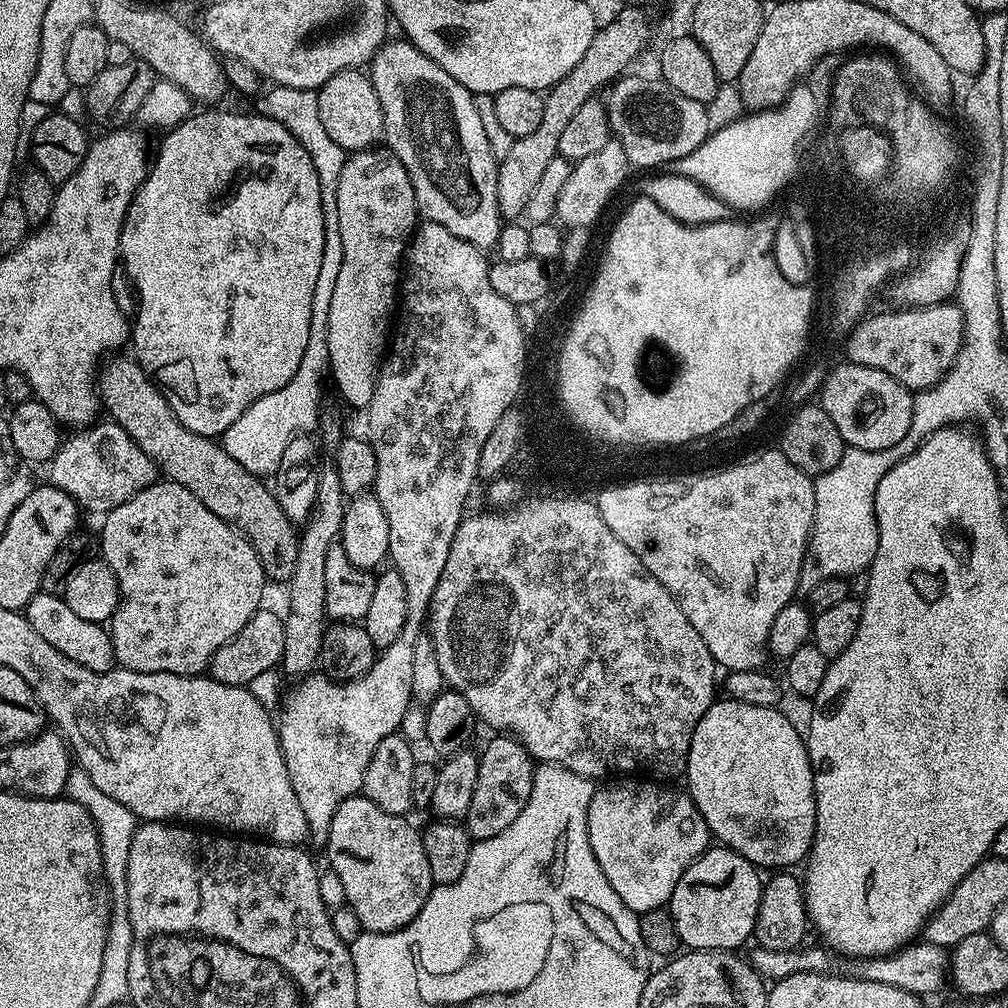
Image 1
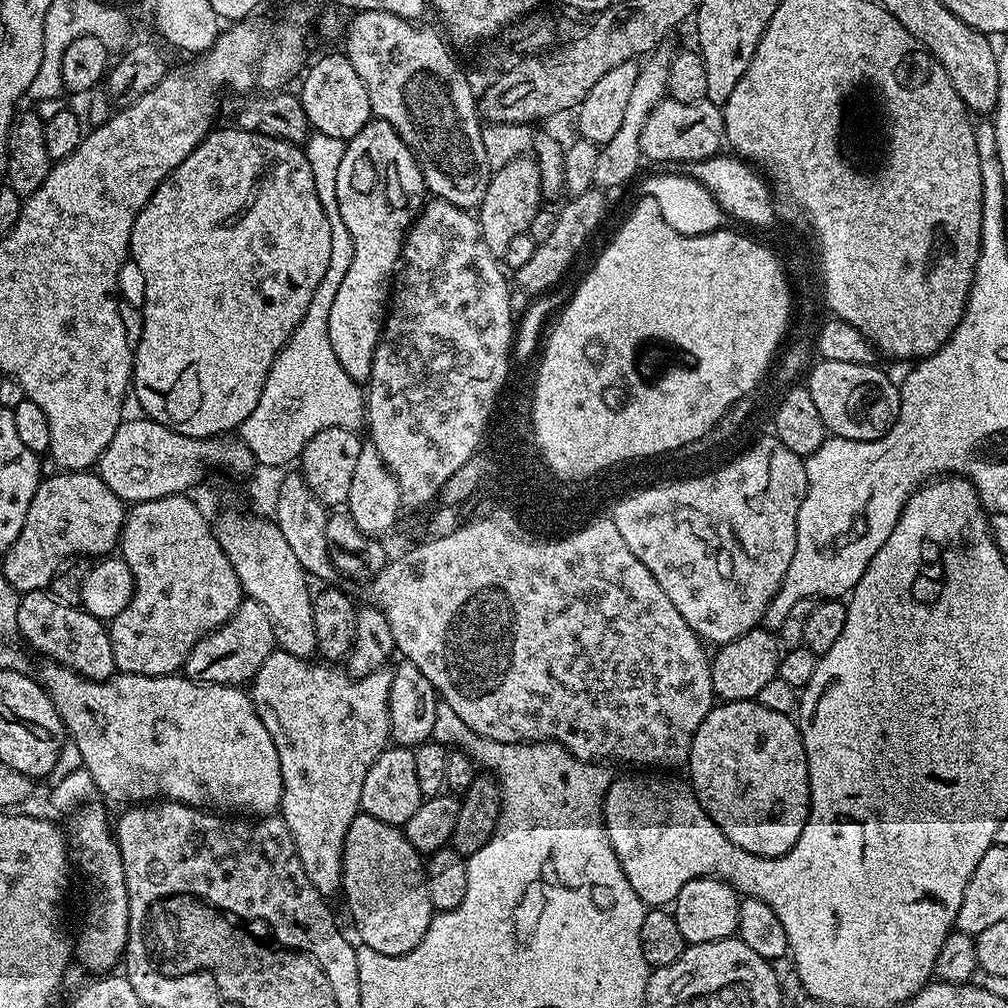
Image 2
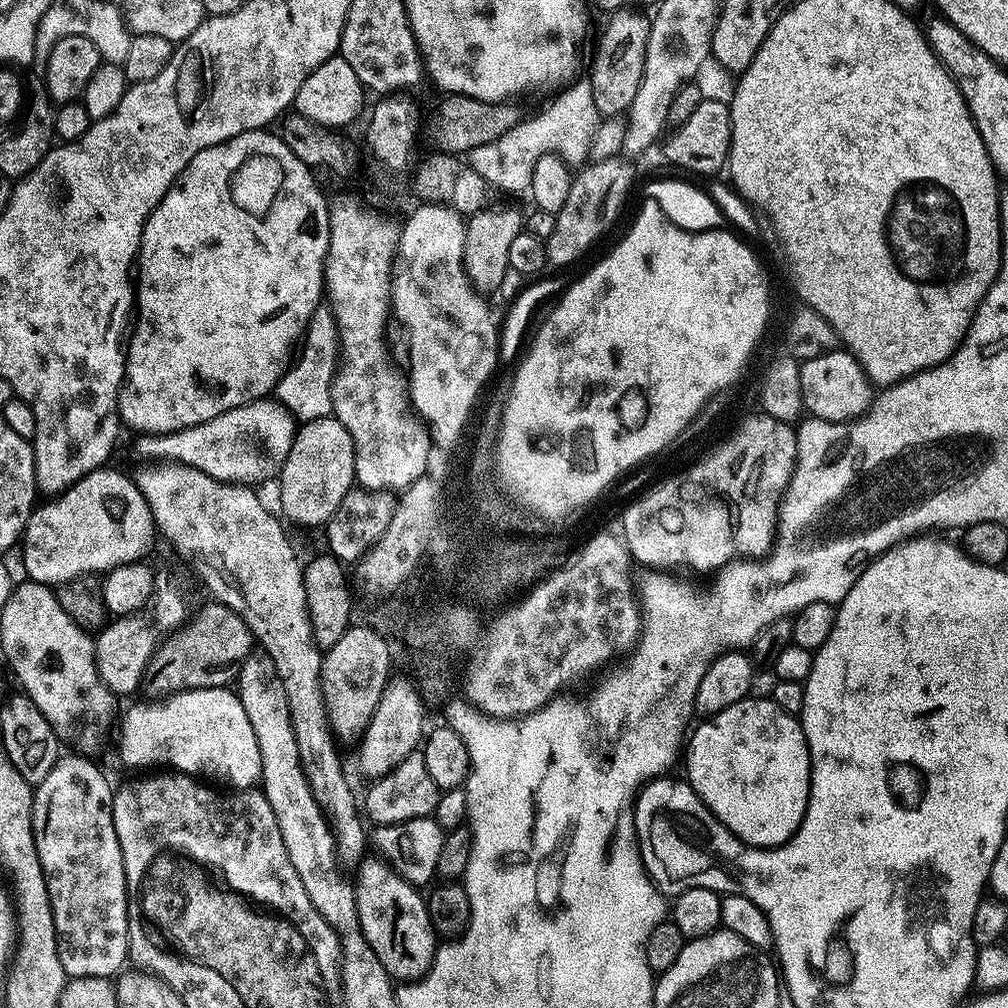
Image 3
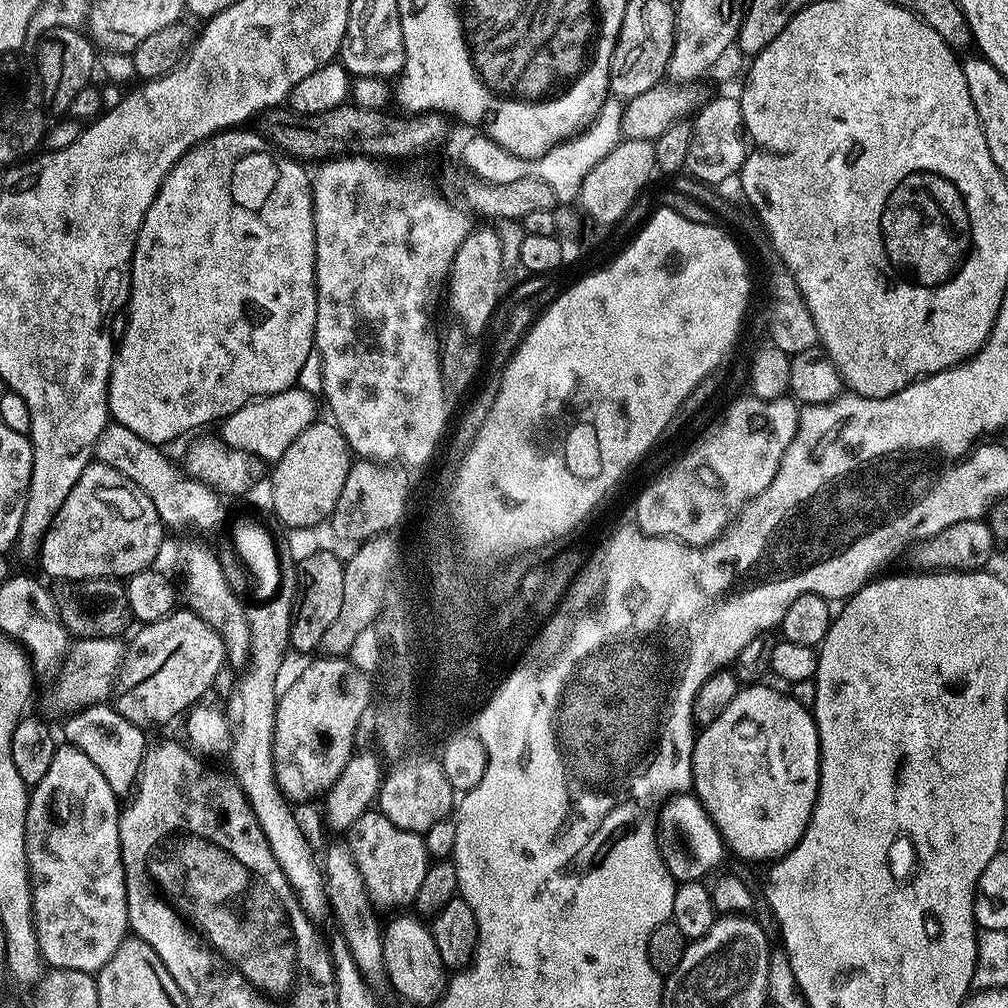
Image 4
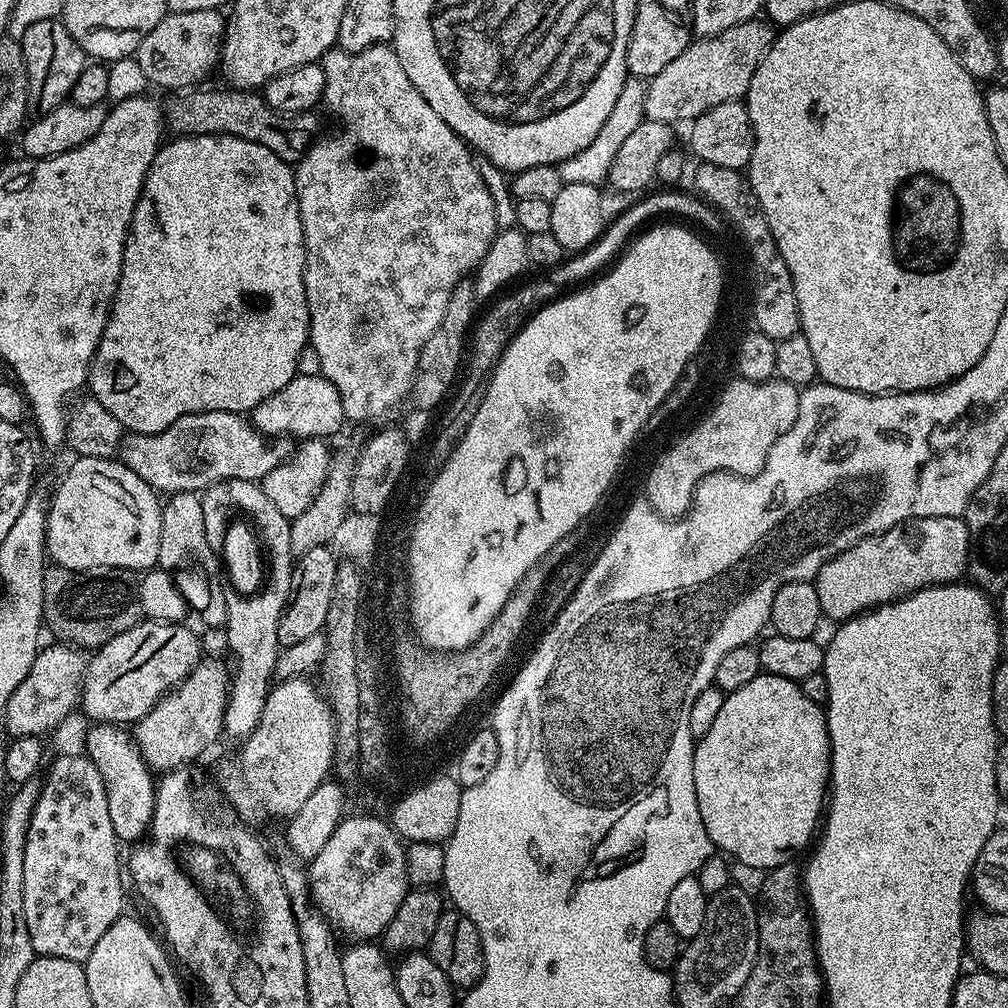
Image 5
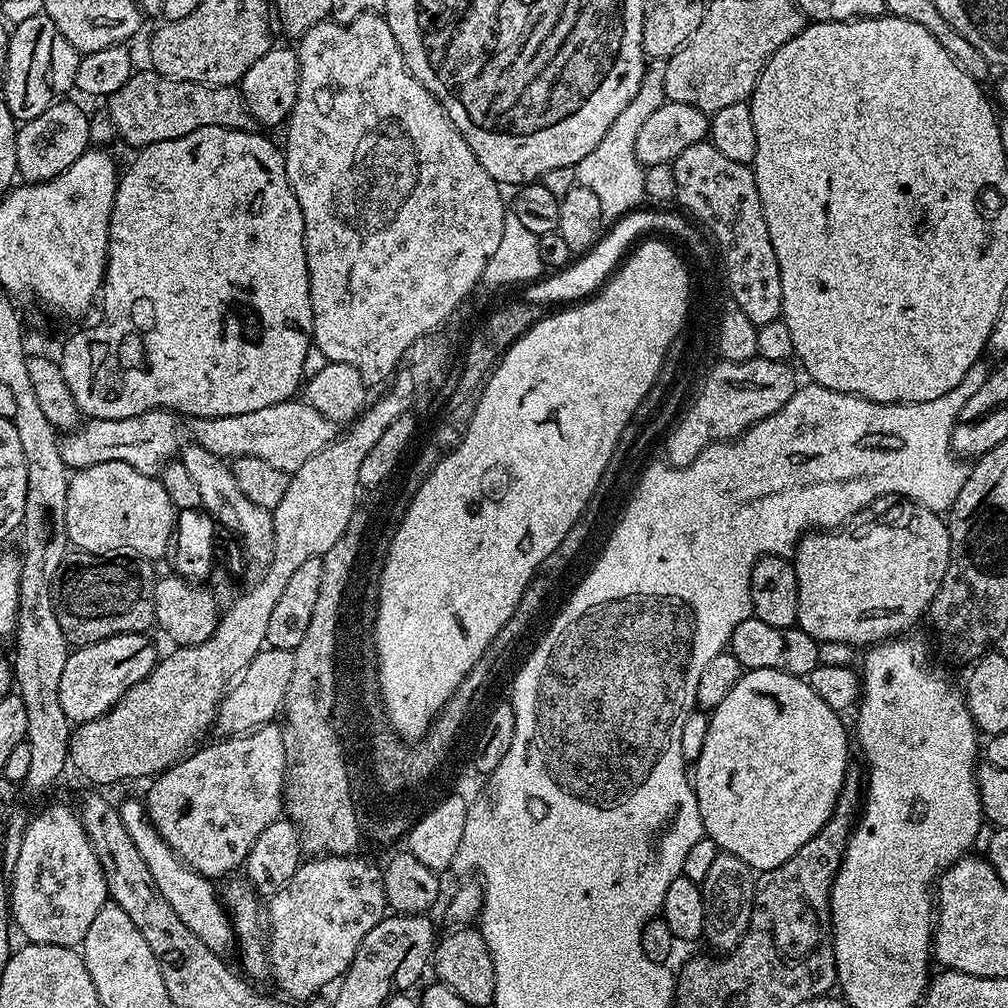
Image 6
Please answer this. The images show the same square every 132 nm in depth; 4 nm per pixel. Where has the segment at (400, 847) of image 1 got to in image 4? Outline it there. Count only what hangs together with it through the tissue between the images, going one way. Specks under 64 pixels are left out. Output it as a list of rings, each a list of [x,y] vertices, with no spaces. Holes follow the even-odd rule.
[[[396,916],[389,924],[387,921],[383,925],[382,972],[383,975],[388,975],[388,980],[398,995],[405,996],[412,1004],[432,1006],[444,995],[450,976],[442,962],[442,954],[438,954],[431,927],[423,919],[412,916]]]

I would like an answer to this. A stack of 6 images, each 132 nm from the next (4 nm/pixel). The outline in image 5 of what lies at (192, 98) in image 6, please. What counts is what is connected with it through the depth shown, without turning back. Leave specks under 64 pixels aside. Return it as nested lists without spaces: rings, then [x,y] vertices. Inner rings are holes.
[[[231,86],[224,88],[212,88],[209,92],[200,92],[204,90],[188,90],[173,102],[169,108],[166,108],[166,124],[173,133],[180,136],[237,136],[246,142],[258,142],[266,146],[278,158],[282,158],[289,164],[295,165],[301,158],[307,154],[309,148],[316,143],[321,135],[320,120],[316,117],[315,111],[310,112],[279,112],[271,108],[263,95],[256,90],[237,90]]]

